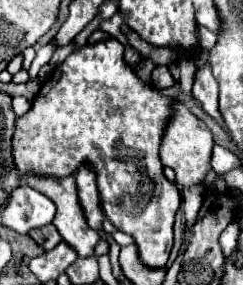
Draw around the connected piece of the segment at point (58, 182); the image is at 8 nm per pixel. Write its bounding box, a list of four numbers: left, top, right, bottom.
[26,174,100,256]

